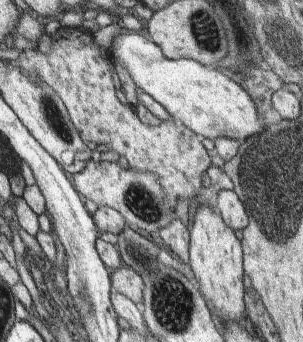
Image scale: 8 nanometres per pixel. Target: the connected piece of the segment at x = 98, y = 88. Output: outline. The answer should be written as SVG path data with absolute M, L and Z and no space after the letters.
M60 28L58 34L54 37L51 48L50 54L44 54L38 48L26 49L15 62L19 67L29 72L28 75L31 76L33 81L46 81L60 95L82 140L85 143L94 142L98 146L110 144L111 150L115 150L120 156L124 156L130 167L154 174L157 179L161 180L165 197L169 200L173 210L178 198L200 199L199 191L203 186L202 172L208 170L212 161L211 152L207 151L202 142L198 140L197 133L190 131L188 127L172 119L165 120L160 123L160 126L156 127L144 125L138 119L135 108L124 106L116 97L117 90L114 87L111 70L114 63L110 58L110 52L108 49L100 48L94 41L92 33L85 28Z

